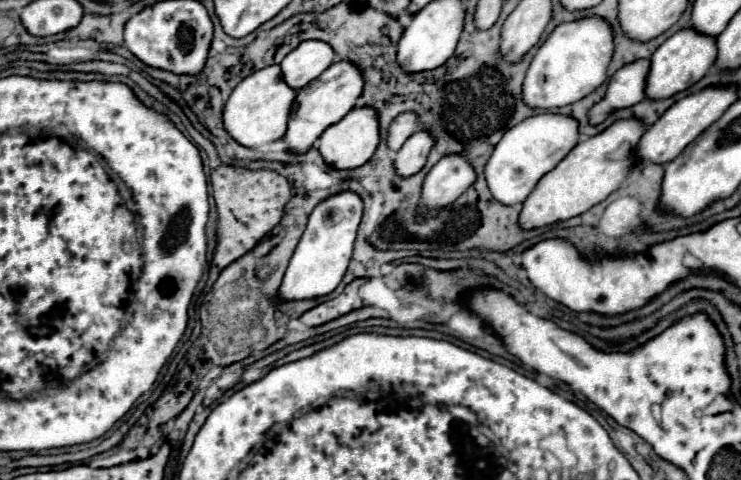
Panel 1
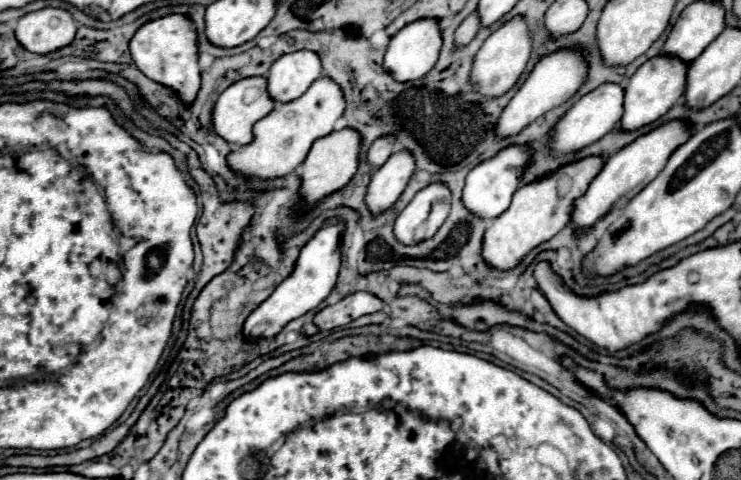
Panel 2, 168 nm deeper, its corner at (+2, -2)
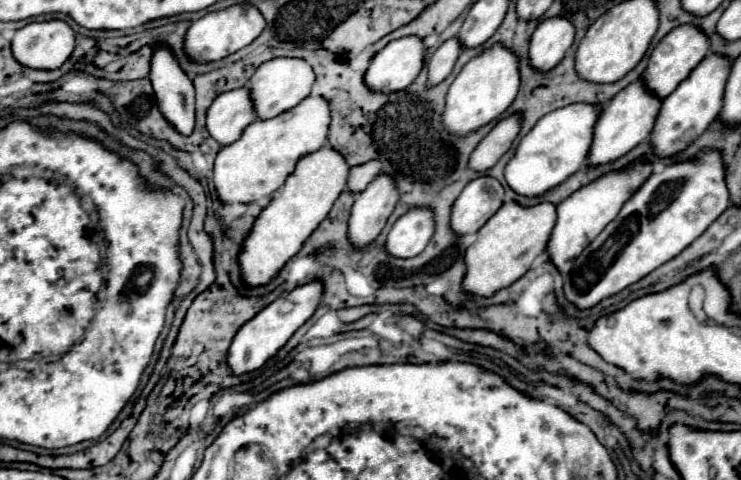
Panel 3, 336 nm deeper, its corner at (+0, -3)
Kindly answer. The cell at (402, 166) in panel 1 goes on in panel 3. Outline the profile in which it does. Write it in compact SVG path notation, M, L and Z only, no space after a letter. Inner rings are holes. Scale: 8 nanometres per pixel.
M376 176L362 194L356 194L348 218L348 242L362 250L382 232L388 216L398 202L398 190L390 176Z

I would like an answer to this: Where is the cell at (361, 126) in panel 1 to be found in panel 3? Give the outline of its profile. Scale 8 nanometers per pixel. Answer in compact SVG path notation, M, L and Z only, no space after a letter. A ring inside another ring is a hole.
M328 146L304 156L296 164L296 170L286 178L284 186L272 194L260 216L254 220L250 234L242 242L238 254L238 272L244 286L266 286L280 274L286 262L300 252L302 244L328 216L332 204L344 192L348 170L350 166L346 160Z

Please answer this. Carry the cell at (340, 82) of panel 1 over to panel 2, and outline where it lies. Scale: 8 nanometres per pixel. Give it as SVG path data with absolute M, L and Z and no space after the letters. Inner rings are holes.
M328 77L316 79L308 91L288 103L278 103L276 109L254 125L254 141L228 155L228 165L242 175L256 175L262 179L282 177L292 173L308 155L312 143L334 131L334 123L344 113L344 91Z

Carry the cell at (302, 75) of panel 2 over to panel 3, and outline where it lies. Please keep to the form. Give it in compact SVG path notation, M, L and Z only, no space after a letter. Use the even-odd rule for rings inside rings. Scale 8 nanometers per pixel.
M274 58L274 60L264 62L248 82L250 100L254 104L256 116L260 120L268 120L268 118L274 118L274 116L294 108L306 96L310 96L312 84L314 84L314 72L312 72L312 68L306 60L300 60L300 58Z

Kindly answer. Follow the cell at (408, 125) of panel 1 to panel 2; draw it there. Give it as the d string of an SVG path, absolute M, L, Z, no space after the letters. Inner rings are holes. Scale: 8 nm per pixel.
M384 135L380 139L376 139L372 143L372 147L368 149L368 163L374 167L380 167L386 163L386 159L392 155L396 145L396 139L392 139L392 135Z

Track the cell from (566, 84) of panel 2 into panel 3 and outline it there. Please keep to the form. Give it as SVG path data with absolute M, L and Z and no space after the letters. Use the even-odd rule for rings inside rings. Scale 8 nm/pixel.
M514 114L506 120L500 120L492 132L476 146L476 150L470 154L468 168L474 172L486 172L492 168L504 152L508 152L512 140L518 136L520 130L520 116Z

